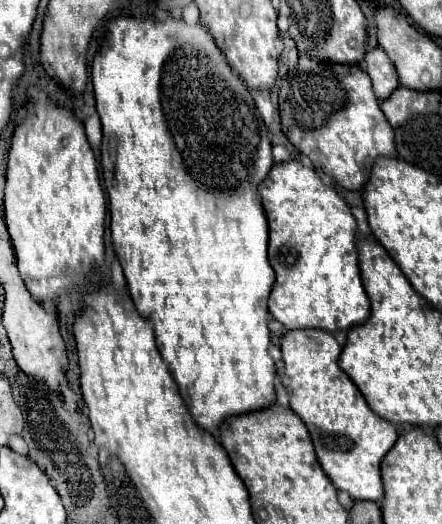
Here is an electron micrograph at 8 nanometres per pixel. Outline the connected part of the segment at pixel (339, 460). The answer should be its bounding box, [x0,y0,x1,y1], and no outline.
[282,329,398,503]

